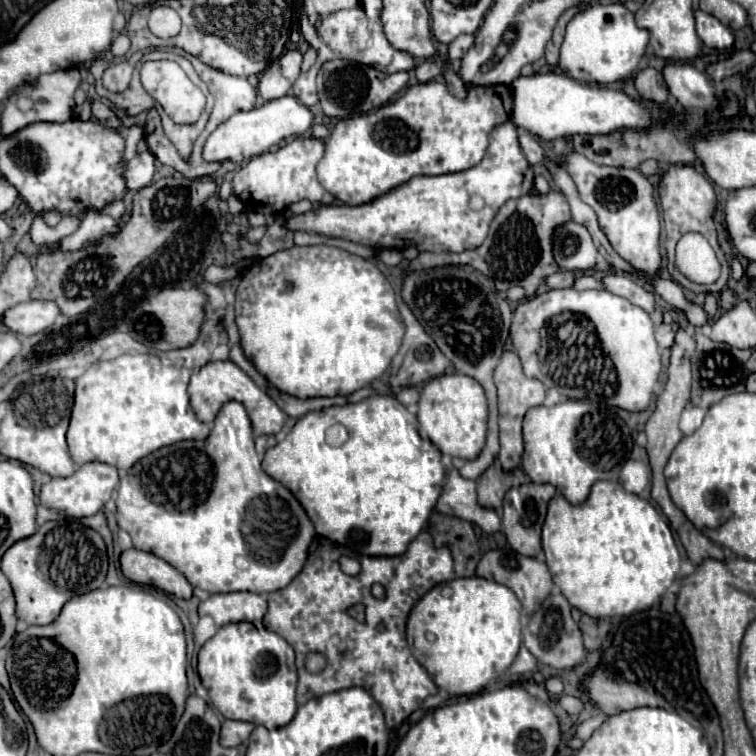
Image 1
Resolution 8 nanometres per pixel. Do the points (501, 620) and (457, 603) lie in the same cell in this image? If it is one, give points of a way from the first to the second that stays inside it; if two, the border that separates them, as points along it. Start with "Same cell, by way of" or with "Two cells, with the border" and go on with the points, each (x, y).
Same cell, by way of (486, 598), (479, 598)

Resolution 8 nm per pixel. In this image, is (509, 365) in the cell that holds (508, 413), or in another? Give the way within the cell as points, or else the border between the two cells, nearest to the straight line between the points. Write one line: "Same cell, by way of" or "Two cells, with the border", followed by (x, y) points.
Same cell, by way of (515, 389)

